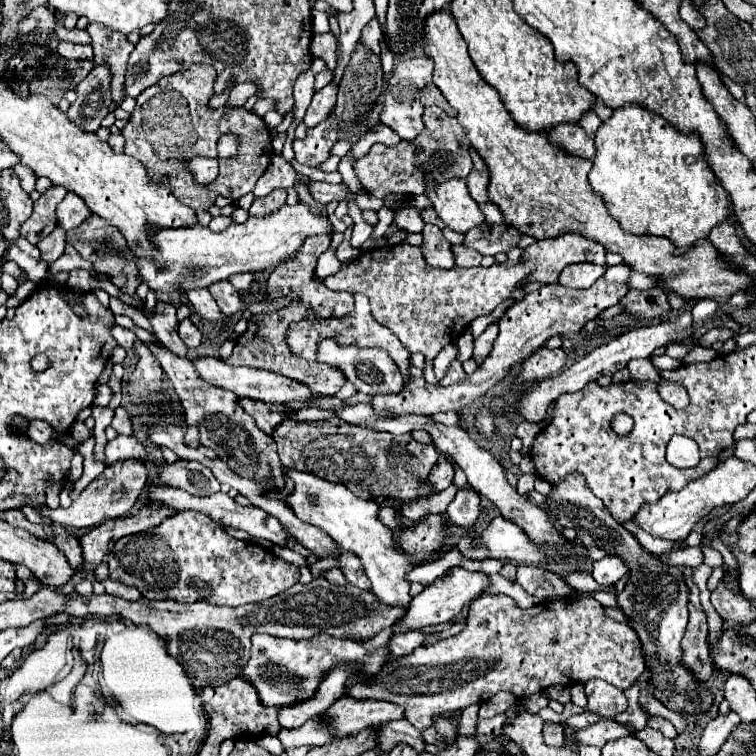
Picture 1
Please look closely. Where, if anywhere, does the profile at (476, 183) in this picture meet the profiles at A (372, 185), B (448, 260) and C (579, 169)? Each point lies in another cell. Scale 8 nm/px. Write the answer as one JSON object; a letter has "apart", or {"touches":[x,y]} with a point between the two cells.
{"A":{"touches":[472,162]},"B":"apart","C":{"touches":[488,171]}}

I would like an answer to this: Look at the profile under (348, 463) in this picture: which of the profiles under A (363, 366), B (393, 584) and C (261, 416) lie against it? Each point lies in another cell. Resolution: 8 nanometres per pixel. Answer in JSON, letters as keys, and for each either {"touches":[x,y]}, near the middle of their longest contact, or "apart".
{"A":"apart","B":{"touches":[317,476]},"C":{"touches":[279,423]}}

